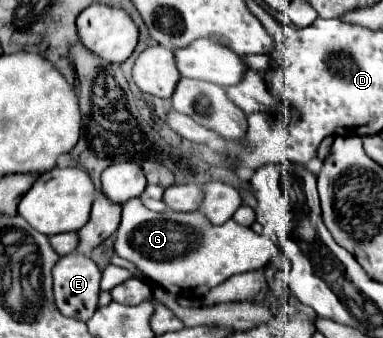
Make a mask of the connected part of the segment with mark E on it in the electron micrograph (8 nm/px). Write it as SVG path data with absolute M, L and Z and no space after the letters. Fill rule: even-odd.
M85 254L61 256L53 268L53 294L55 294L55 304L57 304L59 312L63 316L87 322L93 316L93 312L97 310L97 298L101 292L99 282L101 282L101 270L89 256L85 256Z

